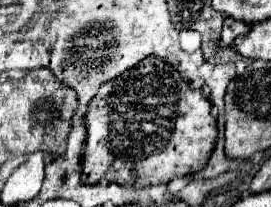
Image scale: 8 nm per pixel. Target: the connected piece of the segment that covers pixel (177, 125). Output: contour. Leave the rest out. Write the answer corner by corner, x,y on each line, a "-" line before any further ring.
146,57
116,79
102,83
98,95
90,99
84,119
86,143
82,157
82,181
86,185
98,183
100,179
126,187
170,183
178,175
190,175
204,169
218,135
216,121
210,113
210,101
202,95
202,91
192,89
180,73
160,57

